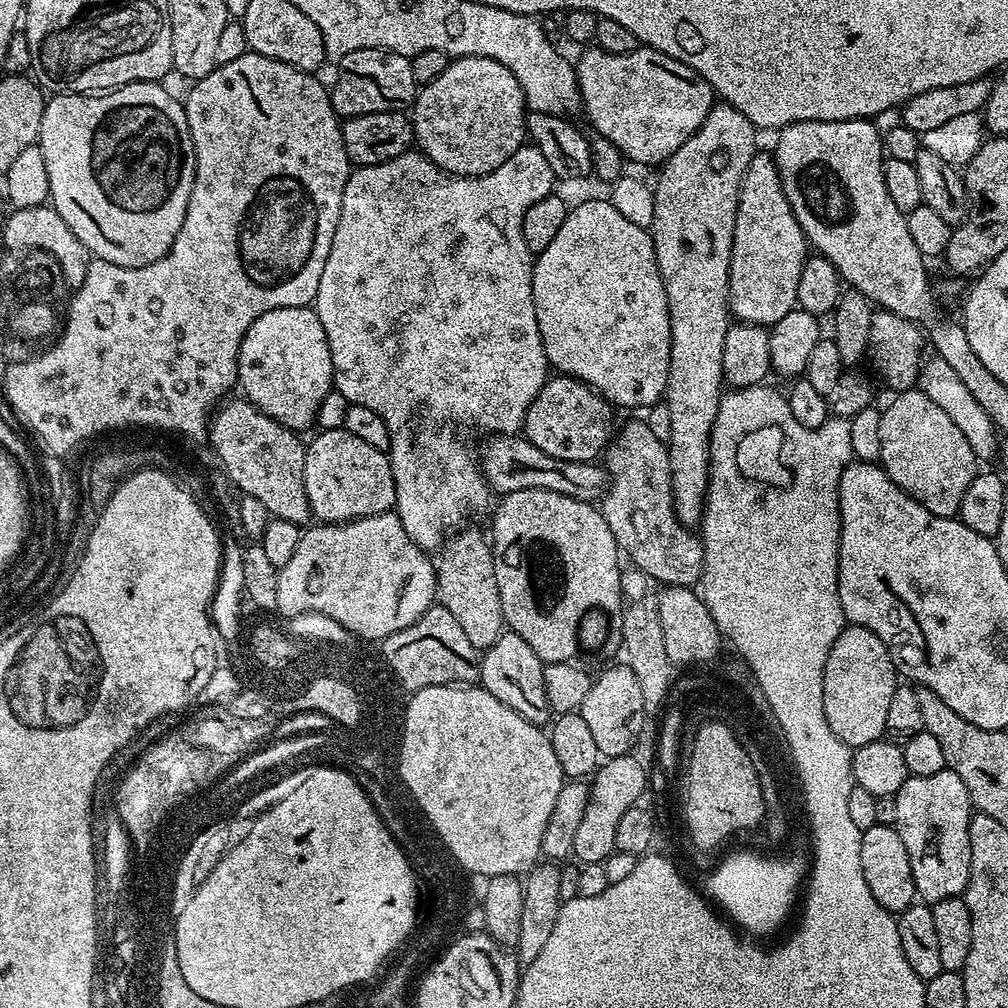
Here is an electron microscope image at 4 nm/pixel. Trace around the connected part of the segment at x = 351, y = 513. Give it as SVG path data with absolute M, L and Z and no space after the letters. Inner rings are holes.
M344 427L338 430L320 430L317 436L307 441L304 450L306 462L306 496L312 507L313 517L325 524L343 524L346 520L358 520L393 511L396 502L396 483L388 453L374 450L362 438L350 434Z

